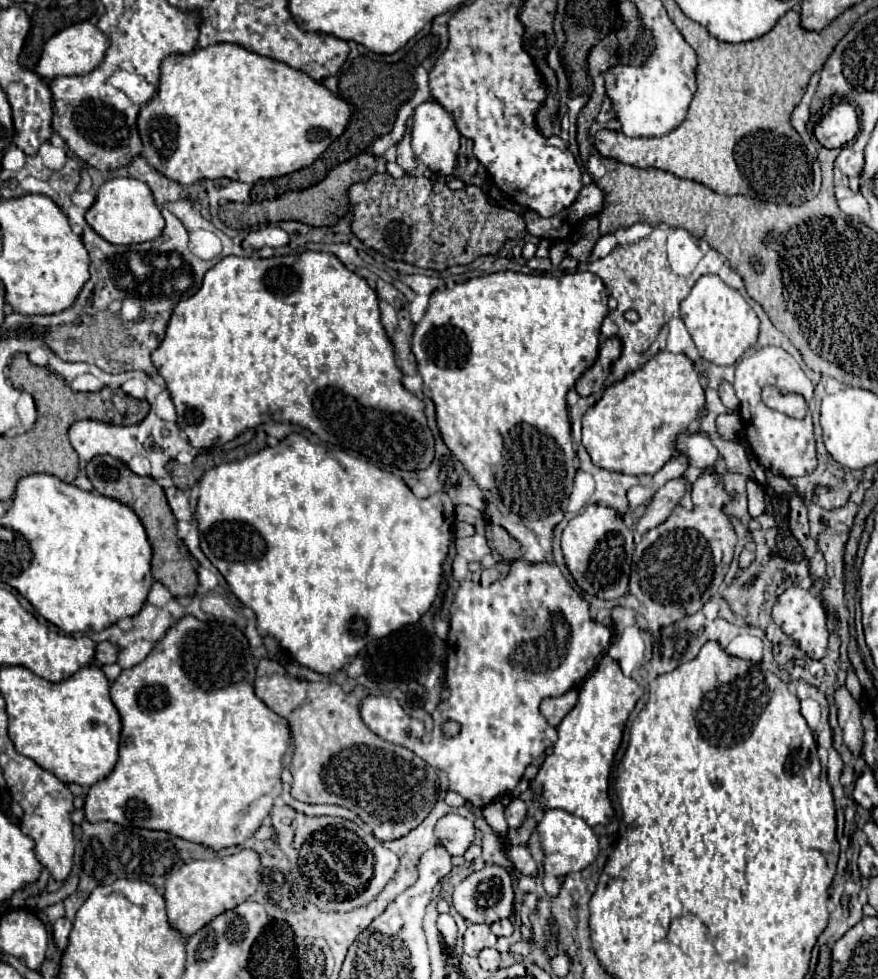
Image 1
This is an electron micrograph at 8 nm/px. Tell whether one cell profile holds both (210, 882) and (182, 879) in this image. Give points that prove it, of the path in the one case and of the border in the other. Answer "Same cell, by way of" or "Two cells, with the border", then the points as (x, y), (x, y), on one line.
Same cell, by way of (201, 882)

